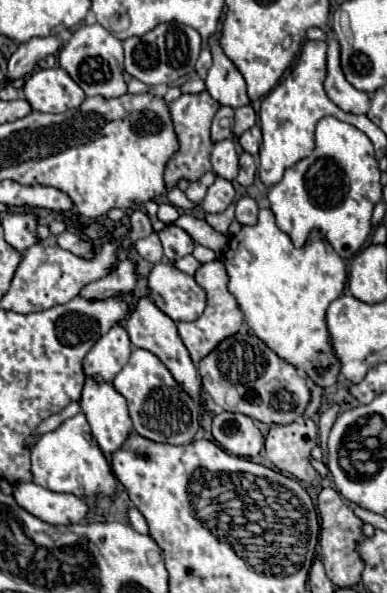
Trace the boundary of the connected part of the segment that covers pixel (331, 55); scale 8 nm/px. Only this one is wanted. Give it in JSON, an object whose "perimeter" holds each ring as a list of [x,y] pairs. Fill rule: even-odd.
{"perimeter":[[[331,41],[327,49],[327,79],[325,79],[325,91],[329,99],[341,107],[343,111],[361,115],[369,111],[369,95],[363,91],[357,91],[341,73],[339,67],[339,43]]]}

